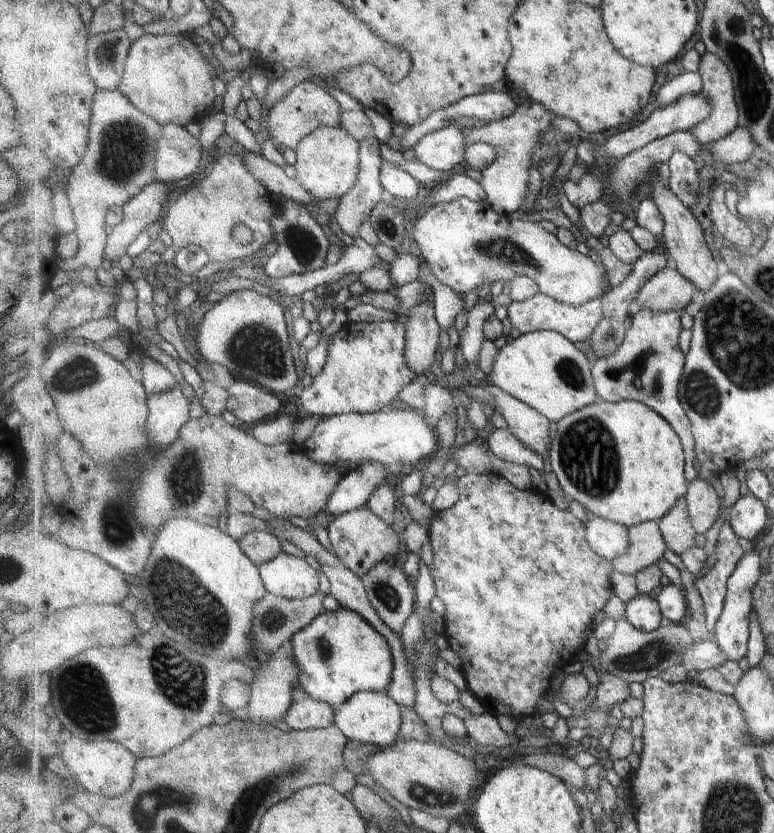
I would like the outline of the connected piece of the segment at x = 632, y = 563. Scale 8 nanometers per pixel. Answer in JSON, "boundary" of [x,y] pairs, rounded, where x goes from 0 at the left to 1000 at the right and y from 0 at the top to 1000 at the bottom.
{"boundary":[[[846,625],[811,633],[814,639],[813,663],[796,670],[793,684],[806,690],[819,690],[832,682],[848,678],[864,660],[854,633]]]}

